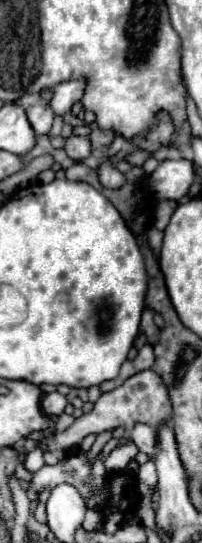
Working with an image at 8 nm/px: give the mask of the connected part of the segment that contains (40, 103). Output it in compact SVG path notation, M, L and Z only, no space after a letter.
M44 90L38 94L36 102L30 104L26 108L26 114L28 114L28 120L32 124L32 130L42 136L42 134L48 134L50 128L52 128L52 120L54 120L54 114L48 106L48 98L50 98L50 90Z

